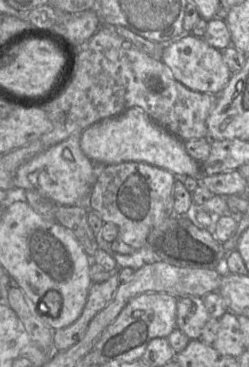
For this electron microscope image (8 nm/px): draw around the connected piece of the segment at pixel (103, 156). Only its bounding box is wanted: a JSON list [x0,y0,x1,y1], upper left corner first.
[80,108,201,178]

